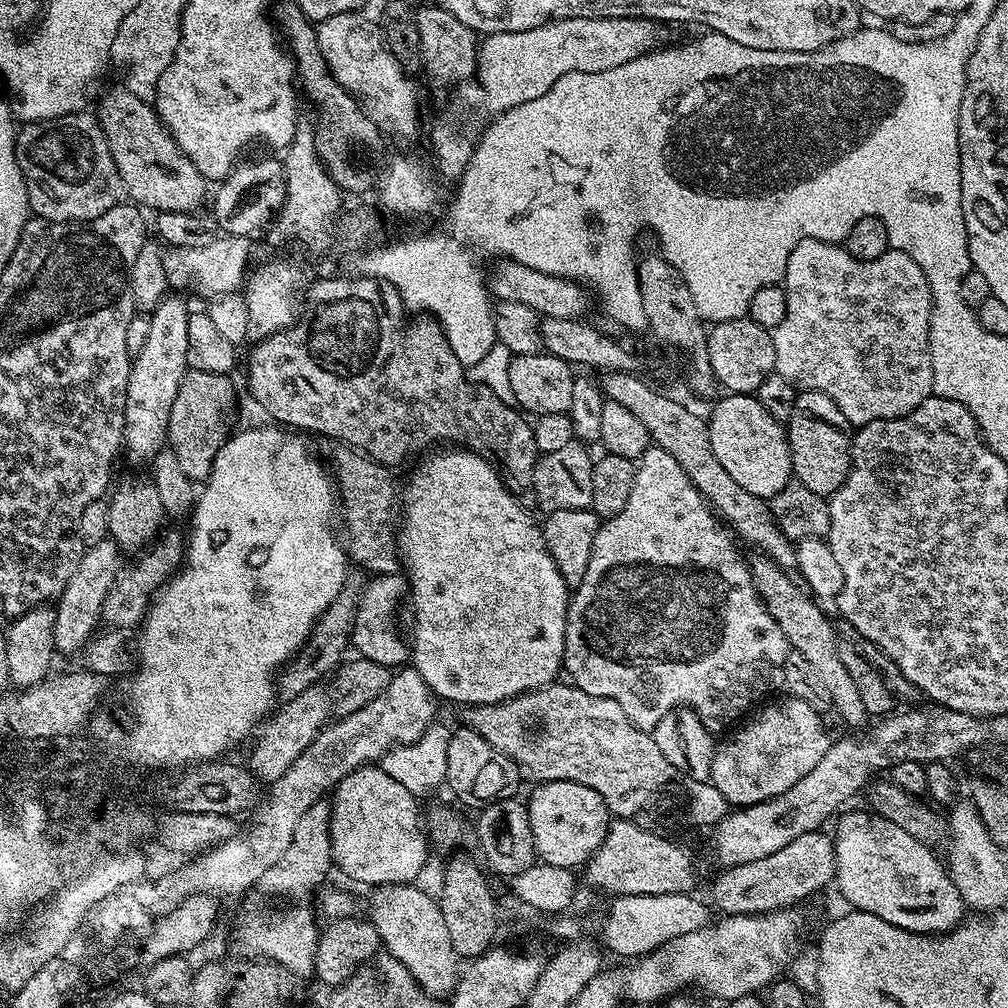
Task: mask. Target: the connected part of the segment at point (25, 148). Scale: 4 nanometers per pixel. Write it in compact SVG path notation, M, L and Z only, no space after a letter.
M81 110L74 114L66 114L62 118L50 118L49 120L34 120L25 123L23 127L16 133L16 161L24 175L24 181L28 183L28 206L29 209L39 219L56 220L59 224L69 222L79 222L82 220L93 220L98 218L98 214L106 214L106 210L110 210L114 206L125 203L126 193L122 186L122 174L118 174L118 166L114 166L114 158L110 158L110 146L104 137L104 131L100 125L99 119L95 115L92 116L88 110Z

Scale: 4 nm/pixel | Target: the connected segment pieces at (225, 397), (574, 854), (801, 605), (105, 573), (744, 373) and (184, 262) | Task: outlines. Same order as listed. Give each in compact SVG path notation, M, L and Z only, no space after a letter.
M189 370L178 386L174 406L170 406L166 444L178 457L182 474L193 482L207 481L214 458L230 435L228 411L236 404L236 388L228 379L227 375L214 374L210 370Z
M546 782L531 790L526 803L539 863L579 869L606 838L610 813L602 794L578 782Z
M763 554L757 557L757 560L751 561L750 564L756 593L764 600L766 610L774 618L774 622L778 622L782 634L786 634L789 649L802 654L806 662L814 665L818 678L822 678L822 682L826 685L826 694L830 694L834 712L837 712L852 727L852 730L863 729L869 723L870 717L858 694L858 686L854 686L854 681L850 679L850 673L838 654L840 640L838 635L836 636L835 626L832 625L833 617L822 611L811 595L795 579L792 581L788 577L791 575L780 565Z
M112 539L84 549L84 557L82 562L78 562L78 570L74 570L74 578L66 582L66 590L62 590L59 600L54 604L54 642L57 653L79 653L93 637L98 628L96 624L101 623L100 611L106 602L106 594L110 591L110 582L114 582L121 563L122 553Z
M741 318L738 320L722 320L713 323L708 328L708 357L710 366L714 370L714 378L717 385L728 394L752 394L758 386L762 386L762 378L769 376L776 371L776 359L774 358L774 342L772 341L771 331L758 322Z
M220 234L205 248L169 247L162 258L169 289L185 288L188 292L197 292L198 295L204 296L203 298L228 296L231 292L240 292L250 271L248 255L252 252L252 242L246 236Z

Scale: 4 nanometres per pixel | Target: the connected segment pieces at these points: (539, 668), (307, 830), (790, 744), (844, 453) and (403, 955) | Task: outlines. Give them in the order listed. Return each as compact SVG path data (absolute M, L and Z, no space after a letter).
M444 446L441 448L444 448L441 452L436 452L437 450L429 451L427 455L419 461L421 464L408 476L408 485L406 485L405 488L403 485L402 488L402 523L398 528L398 547L400 549L402 568L406 573L406 579L410 589L410 601L412 600L413 606L416 607L416 637L411 637L410 640L410 664L411 667L416 669L418 674L422 674L422 682L426 682L426 686L432 691L433 697L439 698L441 701L443 701L442 699L449 700L450 703L456 704L455 706L467 706L469 704L497 704L503 700L514 698L523 692L529 692L535 688L545 688L547 684L553 683L553 681L559 677L556 675L561 675L564 662L564 639L566 638L566 618L568 617L570 589L568 583L562 578L562 574L558 574L558 566L554 562L554 558L546 546L541 525L537 523L537 521L535 524L535 522L532 521L531 514L528 513L531 511L529 511L525 505L521 504L520 501L515 500L512 497L510 490L502 482L502 478L494 471L491 464L487 464L477 452L470 452L466 448L459 446Z
M327 799L314 802L314 806L302 814L298 826L294 826L294 838L290 838L290 846L286 846L286 854L282 854L282 858L270 866L262 881L263 887L268 887L280 896L304 896L327 878L328 871L333 871L334 868L328 829L331 817L332 810Z
M782 698L768 706L763 705L754 716L749 715L741 721L717 754L708 733L711 732L709 725L691 710L668 712L651 729L650 735L673 769L688 768L692 780L707 781L710 777L729 805L748 807L780 796L794 786L818 766L830 743L821 713L801 699Z
M807 390L797 391L794 410L786 421L788 434L788 449L792 459L792 474L796 481L802 486L814 490L814 494L830 498L846 482L846 474L852 468L852 437L850 425L846 414L834 406L834 398L830 398L821 392L809 392Z
M382 884L371 889L370 919L378 930L380 943L416 980L429 998L448 998L458 979L458 957L450 944L449 931L435 895L427 896L411 884Z

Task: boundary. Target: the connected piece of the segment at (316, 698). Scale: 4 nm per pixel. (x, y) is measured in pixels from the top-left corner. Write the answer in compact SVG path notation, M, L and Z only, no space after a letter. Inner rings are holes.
M313 686L302 690L298 698L284 700L267 717L263 725L264 733L260 737L259 735L255 737L257 740L252 748L252 757L246 760L253 776L264 782L282 778L282 774L286 774L286 770L294 766L294 758L298 758L298 754L302 754L302 750L306 750L306 746L310 746L310 742L314 742L316 735L326 727L330 720L330 696L322 689L323 687Z

